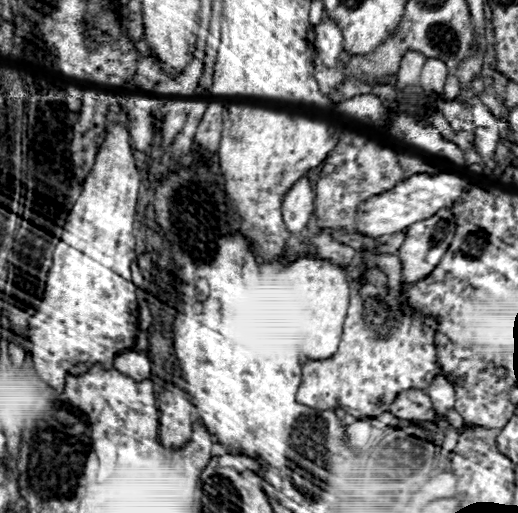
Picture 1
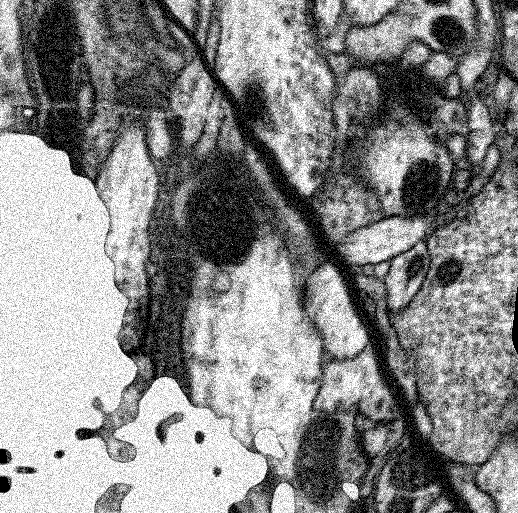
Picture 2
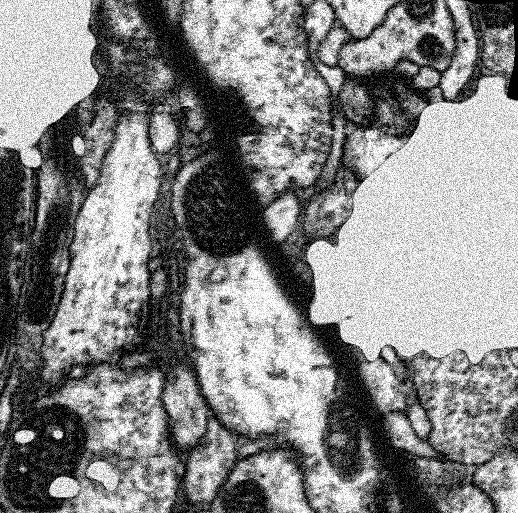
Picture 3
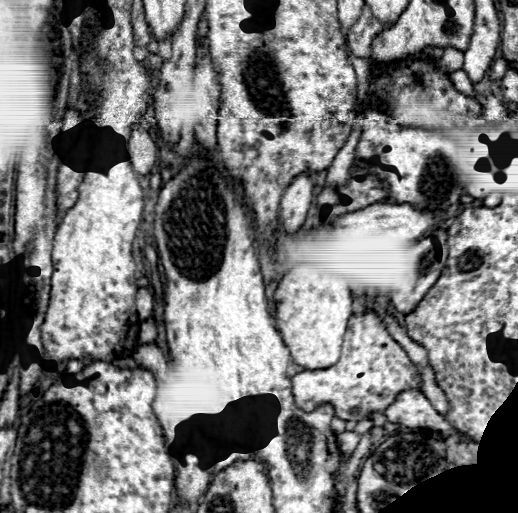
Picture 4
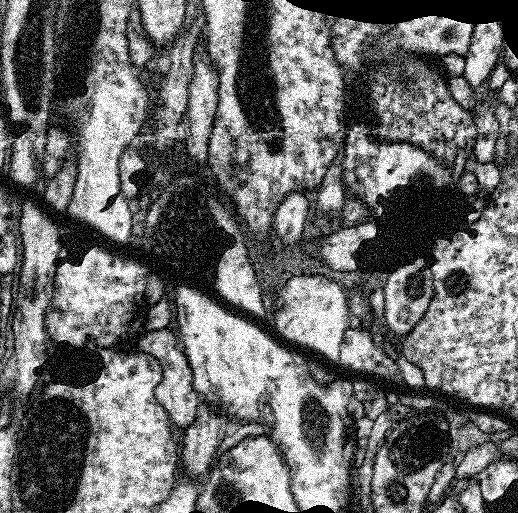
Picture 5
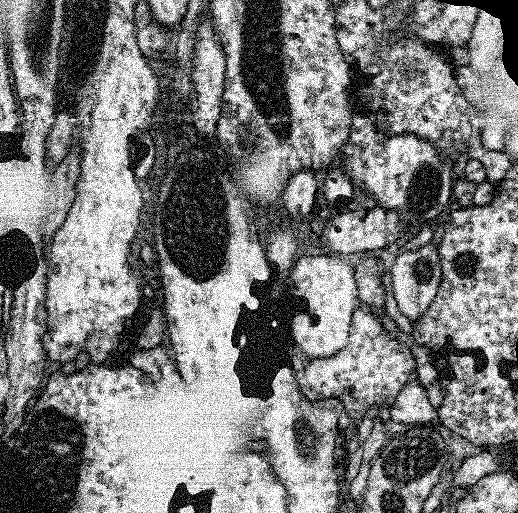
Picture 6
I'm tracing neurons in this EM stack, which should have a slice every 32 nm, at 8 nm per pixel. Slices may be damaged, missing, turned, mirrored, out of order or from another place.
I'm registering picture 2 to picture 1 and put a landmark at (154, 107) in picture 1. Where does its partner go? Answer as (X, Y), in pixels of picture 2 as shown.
(168, 119)

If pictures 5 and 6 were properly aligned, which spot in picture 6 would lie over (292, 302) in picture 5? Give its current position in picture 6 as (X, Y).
(300, 284)

